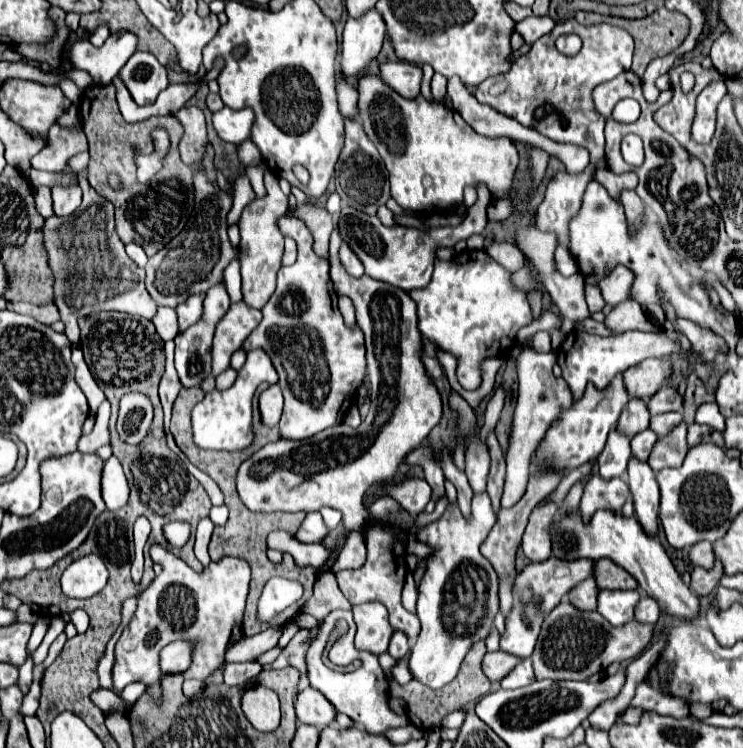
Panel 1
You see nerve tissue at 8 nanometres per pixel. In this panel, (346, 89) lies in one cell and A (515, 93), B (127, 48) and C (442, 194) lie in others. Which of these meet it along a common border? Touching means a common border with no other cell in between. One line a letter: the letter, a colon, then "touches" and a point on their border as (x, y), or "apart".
A: apart
B: apart
C: touches (357, 101)

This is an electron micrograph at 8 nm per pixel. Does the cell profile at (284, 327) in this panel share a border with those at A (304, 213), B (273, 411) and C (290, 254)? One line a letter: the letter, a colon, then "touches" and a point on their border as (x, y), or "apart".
A: touches (311, 235)
B: touches (283, 402)
C: touches (296, 250)

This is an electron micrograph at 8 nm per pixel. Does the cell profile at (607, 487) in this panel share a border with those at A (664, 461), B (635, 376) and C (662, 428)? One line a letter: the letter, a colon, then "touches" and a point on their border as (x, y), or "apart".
A: apart
B: apart
C: apart

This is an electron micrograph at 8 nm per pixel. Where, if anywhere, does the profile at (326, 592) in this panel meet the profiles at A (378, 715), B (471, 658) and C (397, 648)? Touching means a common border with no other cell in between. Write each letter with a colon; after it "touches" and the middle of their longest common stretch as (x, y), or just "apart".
A: touches (334, 610)
B: apart
C: apart

